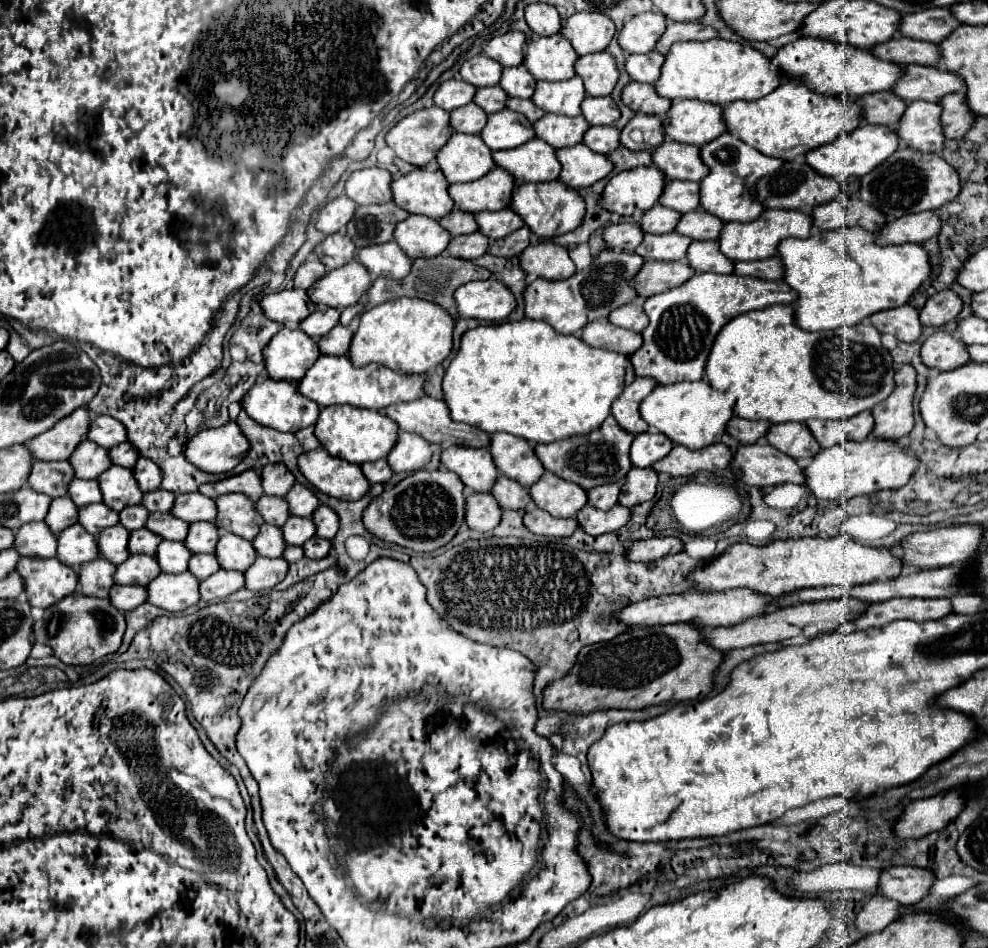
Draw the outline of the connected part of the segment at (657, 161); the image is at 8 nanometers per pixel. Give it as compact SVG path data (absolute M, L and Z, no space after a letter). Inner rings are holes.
M665 140L659 144L653 154L653 164L669 178L669 180L691 180L699 182L703 178L703 164L699 164L699 148L691 148L687 144L675 144Z

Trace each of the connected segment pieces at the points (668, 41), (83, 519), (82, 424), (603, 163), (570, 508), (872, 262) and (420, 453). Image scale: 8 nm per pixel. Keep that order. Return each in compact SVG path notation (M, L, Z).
M667 22L667 28L663 32L663 36L657 40L655 50L661 54L667 54L673 42L679 40L709 40L715 38L715 30L707 28L699 22Z
M103 502L87 504L79 508L79 524L93 536L97 536L103 528L117 524L117 512L111 512Z
M77 408L63 420L59 420L51 430L35 436L25 446L35 456L33 460L69 460L73 448L87 436L87 428L91 424L91 416L87 408Z
M585 144L559 148L555 154L561 162L559 182L575 190L591 186L611 172L611 160L607 160L607 156L603 154L587 150Z
M545 472L529 488L529 496L537 508L547 510L555 518L575 518L575 512L587 504L587 492L583 488L567 484L567 480L559 480L551 472Z
M863 228L815 232L805 240L785 238L777 258L783 262L783 282L799 296L795 324L807 332L855 326L873 312L903 306L931 274L927 252L919 244L879 246L875 234Z
M399 432L399 440L387 456L387 464L391 472L415 472L425 468L431 460L431 444L427 444L421 436L411 436L409 432Z

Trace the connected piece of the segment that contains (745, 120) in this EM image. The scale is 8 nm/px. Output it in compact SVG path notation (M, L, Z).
M795 80L783 82L779 88L775 88L771 94L759 100L753 100L753 102L739 100L723 108L723 124L729 134L737 136L741 142L763 152L765 156L773 156L781 160L793 160L799 154L807 154L813 148L829 144L841 132L851 132L855 126L859 126L859 122L861 122L861 108L857 104L845 104L837 96L815 96L813 92L807 92L803 84L795 84Z

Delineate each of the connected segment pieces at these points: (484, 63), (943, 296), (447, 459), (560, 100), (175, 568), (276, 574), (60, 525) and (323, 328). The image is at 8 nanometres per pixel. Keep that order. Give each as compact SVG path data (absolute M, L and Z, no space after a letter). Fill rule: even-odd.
M473 56L469 60L465 60L459 68L459 74L465 82L473 84L475 88L483 88L483 86L495 86L499 82L501 76L501 64L491 60L489 56Z
M941 290L927 298L925 306L919 312L919 320L923 326L943 326L949 320L955 320L961 308L963 302L953 290Z
M449 446L441 452L441 466L455 472L471 492L489 492L497 478L497 468L487 448Z
M573 76L563 82L537 82L531 102L547 114L579 116L579 104L583 98L583 80L579 80L579 76Z
M163 540L157 546L157 564L161 568L161 572L165 574L179 574L187 570L187 560L191 558L191 554L187 552L187 548L183 548L183 542L179 544L171 544L167 540Z
M257 558L247 570L245 570L245 586L247 590L259 592L259 590L271 590L275 584L279 584L287 574L289 564L283 558Z
M67 496L55 498L55 500L51 500L49 512L45 516L45 524L47 524L47 528L51 528L53 534L59 534L61 530L75 524L75 512L77 512L77 506L71 504L71 500L67 500Z
M317 308L305 320L299 322L299 330L303 330L309 338L321 338L337 324L339 324L339 312L335 312L335 308L329 308L329 310Z

